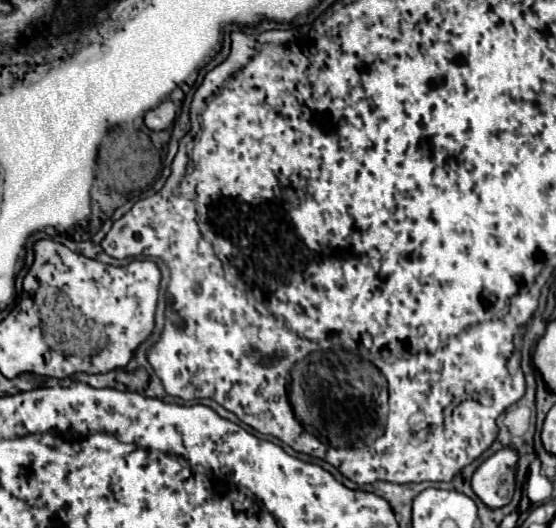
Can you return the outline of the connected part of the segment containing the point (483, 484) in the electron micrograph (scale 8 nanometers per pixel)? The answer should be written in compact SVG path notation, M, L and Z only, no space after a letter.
M502 448L486 458L474 472L472 488L488 508L502 508L512 500L516 462L518 452L514 448Z

